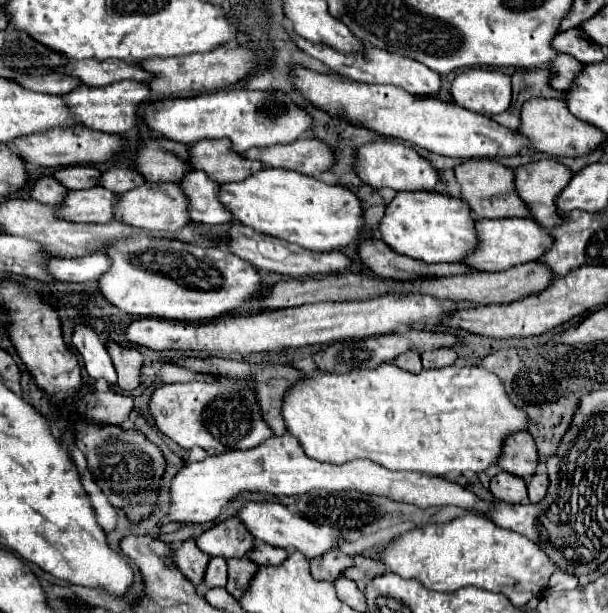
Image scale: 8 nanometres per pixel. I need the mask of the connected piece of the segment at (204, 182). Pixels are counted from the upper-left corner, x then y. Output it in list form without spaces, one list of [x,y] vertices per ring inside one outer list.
[[[194,170],[188,172],[180,184],[186,190],[190,202],[192,222],[204,222],[204,224],[232,222],[228,208],[218,200],[218,192],[222,188],[220,182],[214,182],[202,170]]]

